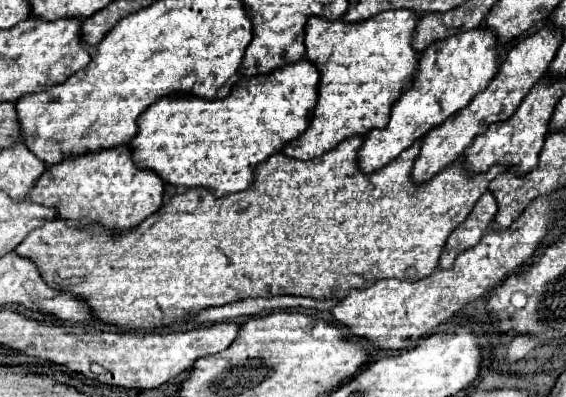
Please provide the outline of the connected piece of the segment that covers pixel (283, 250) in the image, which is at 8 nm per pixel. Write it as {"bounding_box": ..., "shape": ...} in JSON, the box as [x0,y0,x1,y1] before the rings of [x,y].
{"bounding_box":[16,137,506,329],"shape":[[[350,137],[348,141],[342,141],[334,149],[326,151],[322,157],[314,157],[314,159],[308,159],[308,161],[292,159],[292,157],[286,157],[284,153],[274,153],[262,165],[258,165],[258,175],[256,175],[254,183],[246,191],[216,197],[206,187],[186,189],[186,191],[174,195],[164,207],[160,207],[154,215],[144,219],[140,225],[136,225],[134,229],[124,231],[124,233],[110,233],[100,223],[68,225],[66,219],[54,219],[54,221],[46,223],[44,227],[34,229],[32,233],[28,233],[28,237],[16,247],[16,253],[20,253],[22,257],[32,259],[38,265],[44,281],[48,285],[52,285],[54,289],[68,291],[68,293],[74,293],[76,297],[88,299],[88,305],[94,309],[94,313],[96,313],[96,317],[100,321],[114,323],[118,327],[128,327],[128,329],[152,329],[152,327],[172,325],[176,321],[182,321],[182,317],[186,313],[198,313],[204,307],[226,305],[226,303],[232,303],[236,299],[246,299],[246,297],[270,297],[270,295],[290,293],[290,295],[308,295],[308,297],[324,297],[324,299],[330,299],[330,297],[332,299],[344,299],[350,289],[366,289],[366,287],[374,285],[378,279],[384,279],[384,277],[404,277],[404,279],[412,279],[412,281],[422,279],[422,277],[430,275],[438,267],[438,259],[442,255],[442,249],[446,245],[448,235],[468,217],[474,203],[488,191],[490,181],[498,173],[506,171],[506,167],[504,165],[492,165],[484,173],[470,175],[470,171],[466,171],[464,161],[458,159],[458,161],[450,163],[448,167],[444,167],[440,173],[436,173],[430,181],[424,181],[424,183],[418,185],[416,181],[412,181],[412,167],[414,167],[414,161],[416,161],[418,153],[420,153],[420,145],[424,141],[422,137],[416,139],[406,151],[402,151],[392,163],[388,163],[386,167],[382,167],[378,171],[372,171],[370,175],[366,175],[358,165],[358,151],[362,147],[362,141],[364,141],[364,137]]]}

